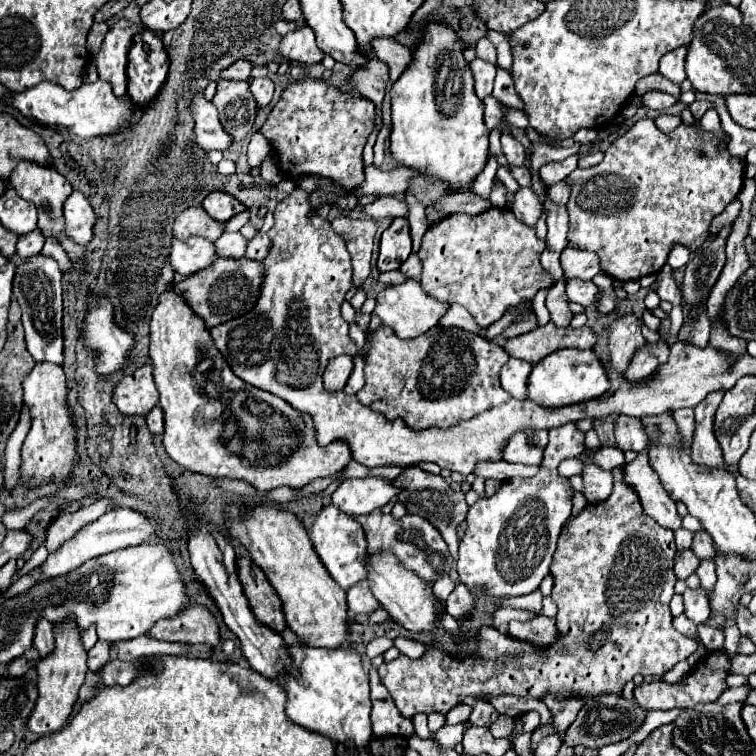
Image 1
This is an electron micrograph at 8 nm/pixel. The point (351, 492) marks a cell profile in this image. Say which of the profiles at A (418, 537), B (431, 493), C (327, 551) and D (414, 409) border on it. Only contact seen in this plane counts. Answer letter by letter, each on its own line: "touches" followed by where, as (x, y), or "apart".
A: touches (368, 513)
B: touches (399, 487)
C: touches (341, 510)
D: apart

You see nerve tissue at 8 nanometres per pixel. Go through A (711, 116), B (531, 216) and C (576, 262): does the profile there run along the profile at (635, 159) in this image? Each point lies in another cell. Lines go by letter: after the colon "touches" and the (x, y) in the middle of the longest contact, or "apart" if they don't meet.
A: touches (709, 130)
B: apart
C: touches (588, 250)

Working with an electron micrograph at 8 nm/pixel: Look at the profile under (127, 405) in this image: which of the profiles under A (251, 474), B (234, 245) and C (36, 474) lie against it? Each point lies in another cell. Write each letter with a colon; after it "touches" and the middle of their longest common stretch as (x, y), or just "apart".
A: touches (154, 382)
B: apart
C: apart

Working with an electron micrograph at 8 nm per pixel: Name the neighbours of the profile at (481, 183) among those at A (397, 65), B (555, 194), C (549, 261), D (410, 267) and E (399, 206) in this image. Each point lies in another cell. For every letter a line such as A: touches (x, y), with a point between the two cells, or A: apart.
A: apart
B: apart
C: apart
D: apart
E: apart

